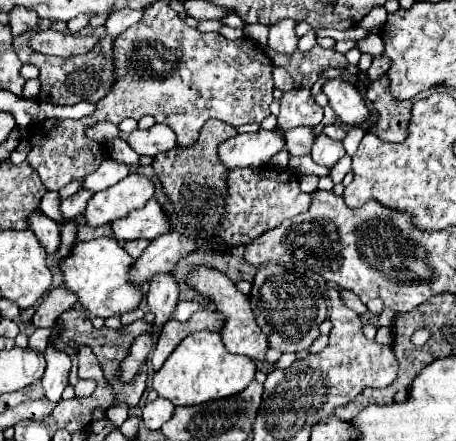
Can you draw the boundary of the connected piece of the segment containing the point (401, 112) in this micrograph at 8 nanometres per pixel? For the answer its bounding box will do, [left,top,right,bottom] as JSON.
[364,77,428,141]

